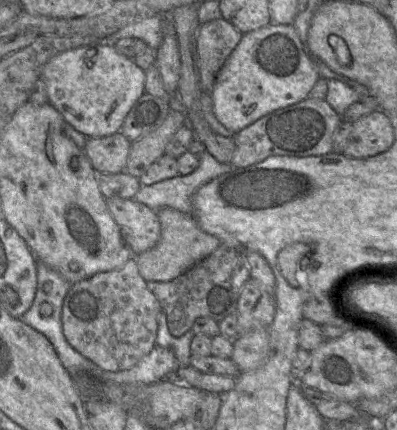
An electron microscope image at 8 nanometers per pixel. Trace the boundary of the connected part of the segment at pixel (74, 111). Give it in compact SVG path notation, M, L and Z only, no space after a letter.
M91 44L61 52L45 64L41 78L49 103L59 111L65 123L87 138L119 132L135 102L145 93L145 71L111 44Z

